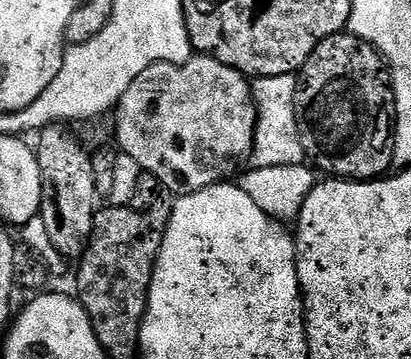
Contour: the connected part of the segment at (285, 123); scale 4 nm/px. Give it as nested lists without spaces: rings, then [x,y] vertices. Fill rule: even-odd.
[[[296,74],[257,78],[252,82],[252,96],[256,100],[255,144],[250,155],[256,167],[292,167],[305,163],[306,155],[298,133],[296,118]]]

